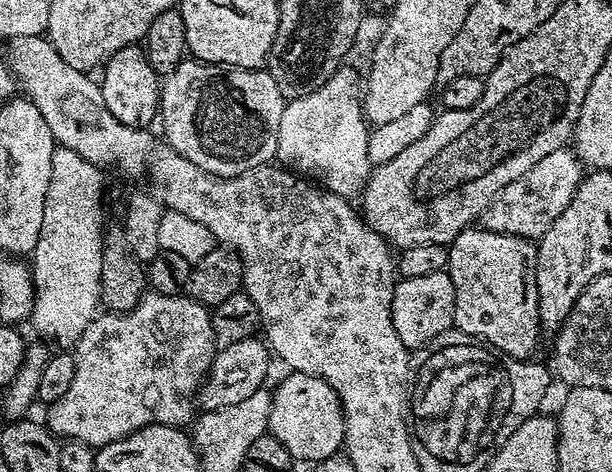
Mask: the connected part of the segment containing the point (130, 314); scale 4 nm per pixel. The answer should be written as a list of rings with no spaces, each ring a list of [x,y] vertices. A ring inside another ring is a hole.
[[[152,292],[146,293],[144,298],[139,300],[139,304],[135,308],[131,308],[127,312],[123,312],[122,314],[115,314],[112,312],[101,312],[98,313],[97,317],[93,319],[93,323],[91,323],[88,328],[83,332],[83,336],[81,339],[77,341],[77,345],[75,347],[75,353],[73,354],[73,359],[75,360],[75,376],[71,380],[71,388],[67,388],[66,394],[61,397],[60,400],[55,400],[49,407],[49,422],[47,422],[47,428],[51,433],[54,434],[58,439],[68,440],[71,442],[82,442],[83,444],[87,444],[91,447],[98,446],[106,446],[107,444],[111,444],[115,440],[123,440],[123,436],[129,436],[131,432],[135,432],[139,428],[143,428],[144,426],[175,426],[178,428],[185,428],[190,425],[194,421],[195,413],[193,414],[193,406],[195,410],[195,403],[199,398],[199,391],[201,388],[201,383],[205,381],[206,374],[209,373],[209,370],[213,366],[213,356],[217,353],[219,347],[217,345],[217,341],[215,340],[215,332],[213,331],[213,316],[210,310],[210,307],[207,307],[202,304],[202,302],[197,302],[194,298],[190,298],[185,294],[155,294]]]

